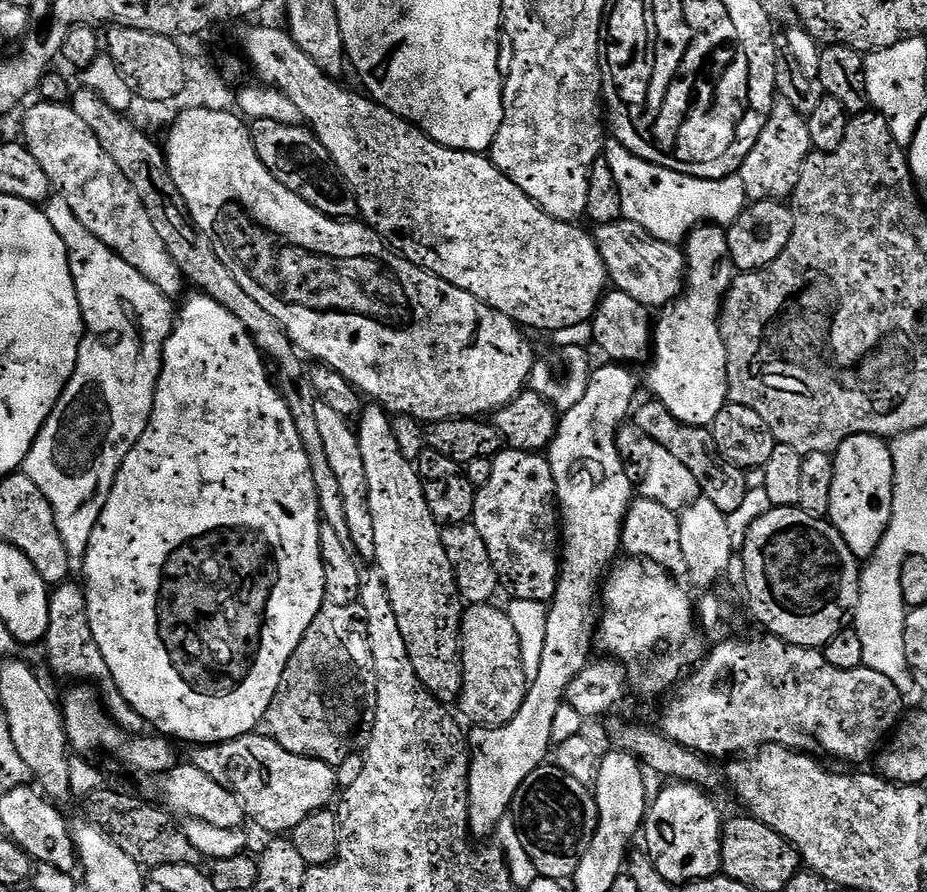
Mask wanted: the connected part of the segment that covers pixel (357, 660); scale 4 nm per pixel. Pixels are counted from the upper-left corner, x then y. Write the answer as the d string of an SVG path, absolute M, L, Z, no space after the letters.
M325 603L314 622L310 622L310 630L306 630L302 642L298 642L298 650L294 650L290 662L286 662L282 682L278 682L278 690L264 715L262 732L278 742L278 746L290 750L290 754L339 766L346 758L367 748L378 706L378 678L374 674L370 642L362 631L361 616L359 607Z

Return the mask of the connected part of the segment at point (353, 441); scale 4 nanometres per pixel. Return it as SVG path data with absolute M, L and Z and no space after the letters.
M316 405L318 431L326 449L326 459L338 477L342 489L342 502L346 505L346 524L350 526L351 548L361 561L372 562L376 559L374 550L374 518L370 518L368 491L366 490L366 469L362 463L362 450L358 446L356 428L342 414L336 413L331 406Z

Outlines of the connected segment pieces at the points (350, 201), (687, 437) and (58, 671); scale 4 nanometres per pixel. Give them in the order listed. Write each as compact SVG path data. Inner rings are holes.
M265 120L251 121L250 127L254 150L258 150L262 166L266 166L266 170L270 170L270 174L274 174L274 178L286 186L286 190L297 192L307 204L314 206L314 210L333 216L336 220L348 222L359 213L354 190L311 128Z
M648 398L644 405L637 407L634 412L635 427L641 428L658 446L670 450L690 474L694 474L696 481L700 483L700 491L703 499L714 502L718 510L729 514L741 506L746 499L748 492L746 478L744 477L745 469L739 468L736 464L729 464L724 455L718 450L718 442L714 442L711 431L708 428L695 428L690 422L679 420L671 412L669 405L663 400Z
M65 582L57 584L51 589L48 601L50 602L50 622L48 623L48 664L56 676L61 676L70 682L91 682L97 680L100 688L108 699L106 710L112 720L125 733L132 736L141 735L146 728L146 722L136 710L134 710L113 680L113 675L106 666L106 658L102 658L102 650L98 650L98 642L94 642L94 634L90 630L90 618L88 617L88 603L83 587L79 583Z

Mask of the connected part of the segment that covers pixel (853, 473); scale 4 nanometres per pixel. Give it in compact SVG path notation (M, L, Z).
M858 434L846 438L834 453L834 487L830 489L827 519L842 534L846 546L864 562L878 550L892 517L894 462L887 439Z

